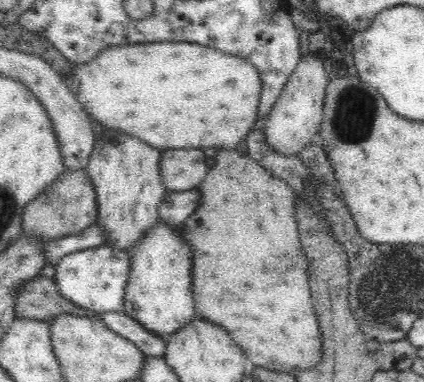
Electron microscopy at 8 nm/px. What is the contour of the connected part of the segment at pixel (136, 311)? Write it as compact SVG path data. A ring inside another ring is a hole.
M159 221L153 225L145 236L135 245L130 256L130 276L126 285L123 311L127 317L133 318L145 331L167 341L168 336L176 333L195 320L193 310L193 288L191 288L192 256L187 241L181 237L178 227L169 227Z

